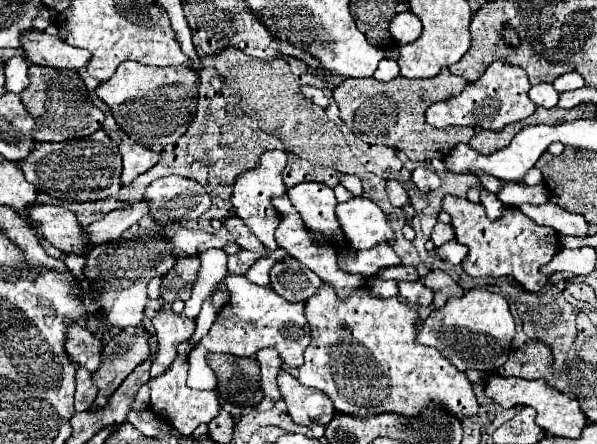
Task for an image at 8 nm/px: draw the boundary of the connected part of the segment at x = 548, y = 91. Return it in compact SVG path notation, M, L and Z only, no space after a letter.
M538 83L538 85L532 85L532 87L530 87L528 97L530 97L536 105L550 109L550 107L556 107L560 93L554 89L552 83Z

